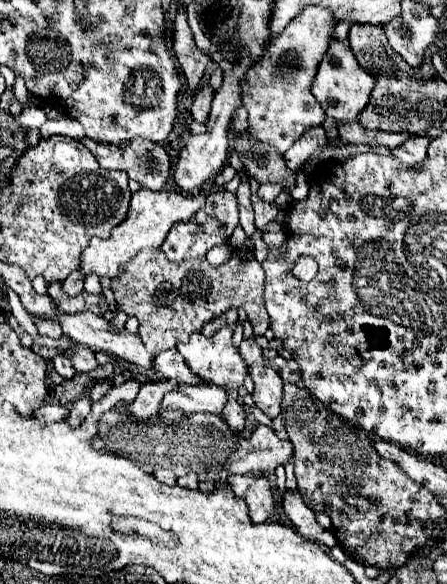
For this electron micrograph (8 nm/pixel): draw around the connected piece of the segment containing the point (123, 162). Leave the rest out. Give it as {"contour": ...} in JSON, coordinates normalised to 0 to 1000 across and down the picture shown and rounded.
{"contour":[[[188,235],[183,245],[201,255],[201,262],[224,276],[224,283],[233,289],[282,293],[291,307],[318,313],[336,327],[362,327],[371,320],[371,310],[380,303],[380,269],[376,269],[367,248],[331,241],[331,238],[313,238],[313,235],[291,241],[291,245],[277,245],[273,252],[260,252],[246,245],[219,245],[219,241],[206,241],[197,235]]]}

